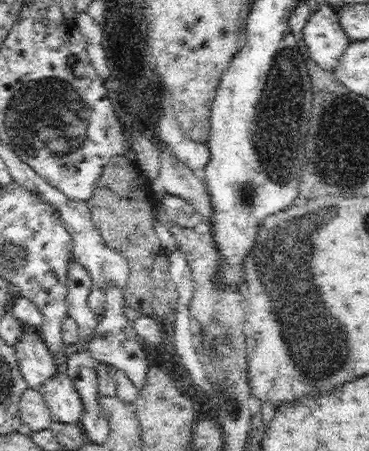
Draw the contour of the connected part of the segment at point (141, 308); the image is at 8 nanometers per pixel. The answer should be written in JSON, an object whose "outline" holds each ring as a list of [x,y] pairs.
{"outline":[[[128,156],[115,157],[102,173],[93,198],[86,202],[89,206],[91,219],[102,235],[105,244],[112,248],[112,250],[125,256],[131,266],[130,280],[127,291],[124,294],[125,307],[136,310],[136,312],[143,314],[144,317],[151,315],[151,304],[154,292],[151,264],[154,262],[156,256],[163,251],[163,246],[161,245],[161,240],[156,228],[156,225],[158,225],[156,221],[156,207],[161,204],[162,200],[156,198],[152,190],[152,181],[151,190],[147,191],[143,188],[143,184],[146,184],[144,181],[147,178],[152,179],[145,174],[144,170],[139,167],[135,160],[130,159]]]}

